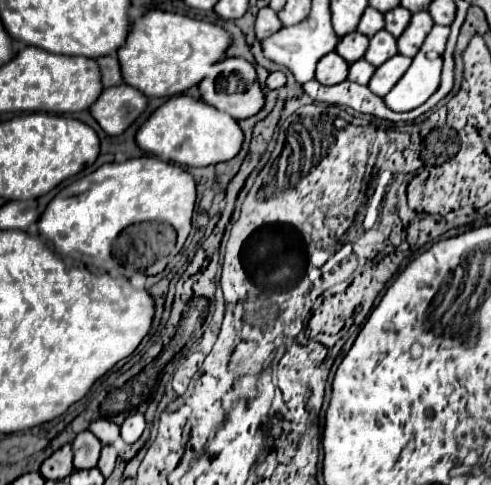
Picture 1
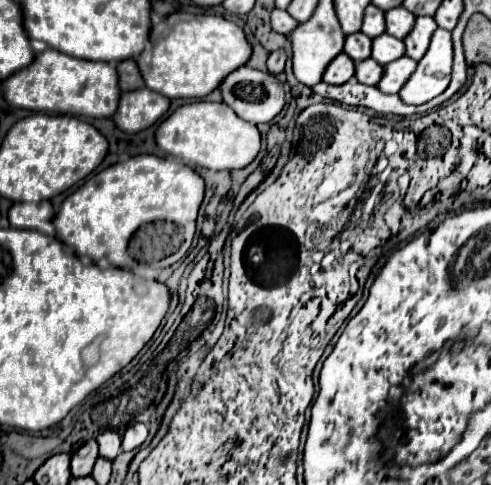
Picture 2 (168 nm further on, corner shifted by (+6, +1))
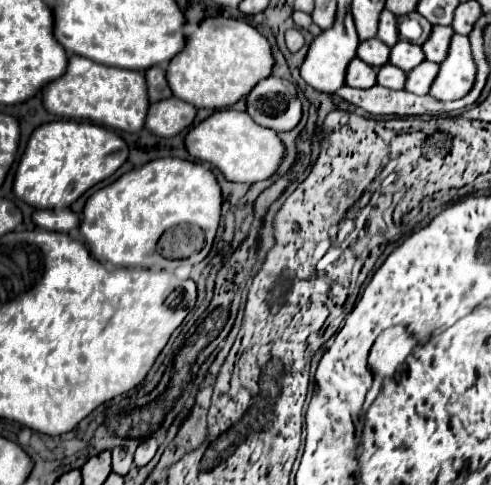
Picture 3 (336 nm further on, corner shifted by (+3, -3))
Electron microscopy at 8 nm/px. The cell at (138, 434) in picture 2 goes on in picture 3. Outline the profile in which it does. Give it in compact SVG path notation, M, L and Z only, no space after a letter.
M147 437L147 439L143 439L143 441L139 443L137 451L135 451L135 465L141 467L141 465L149 463L151 457L155 455L155 451L157 451L157 441L155 441L155 437Z

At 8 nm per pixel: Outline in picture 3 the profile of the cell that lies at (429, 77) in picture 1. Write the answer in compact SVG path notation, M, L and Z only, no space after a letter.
M453 35L447 57L439 63L439 73L431 83L429 97L437 101L455 101L467 95L475 81L475 63L471 57L469 39L465 35Z

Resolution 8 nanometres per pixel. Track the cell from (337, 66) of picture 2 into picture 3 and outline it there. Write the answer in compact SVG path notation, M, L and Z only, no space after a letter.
M353 59L347 67L347 73L345 73L345 85L349 87L359 87L359 89L367 89L367 87L373 87L375 85L375 69L367 63L363 63L361 59Z

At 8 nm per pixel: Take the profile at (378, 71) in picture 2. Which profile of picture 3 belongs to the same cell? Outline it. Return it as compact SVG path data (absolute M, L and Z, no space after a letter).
M385 63L383 67L377 69L377 83L389 89L403 89L405 83L405 71L397 69L391 63Z

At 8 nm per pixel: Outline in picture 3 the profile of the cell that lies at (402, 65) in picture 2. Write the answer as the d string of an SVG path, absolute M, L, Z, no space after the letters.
M429 61L419 63L415 69L407 73L405 91L415 95L427 95L431 87L431 79L435 79L435 71L437 71L437 63L429 63Z

